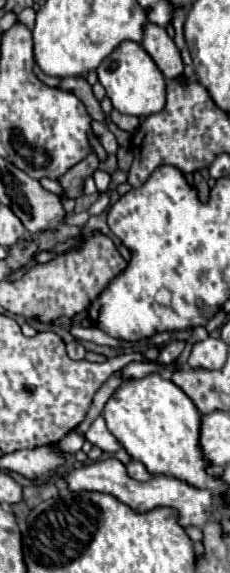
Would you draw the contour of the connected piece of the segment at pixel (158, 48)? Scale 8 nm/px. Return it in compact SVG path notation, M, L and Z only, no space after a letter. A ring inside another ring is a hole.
M147 22L143 26L141 46L147 50L147 54L153 58L165 78L177 78L183 74L181 54L163 26Z

